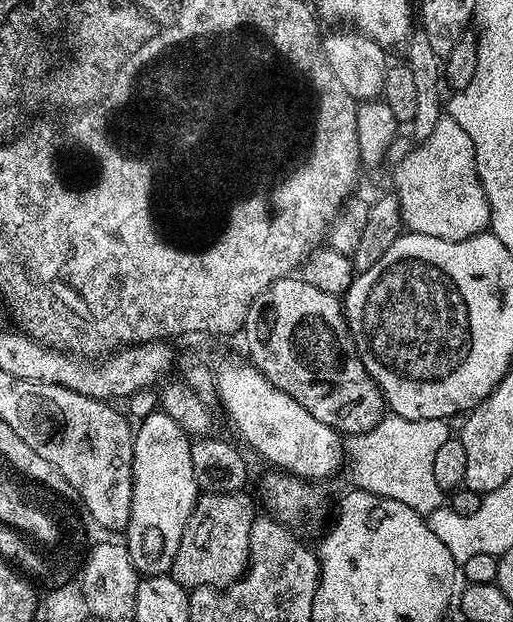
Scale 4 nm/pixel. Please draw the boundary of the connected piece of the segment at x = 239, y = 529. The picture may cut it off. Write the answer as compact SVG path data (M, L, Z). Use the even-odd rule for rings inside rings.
M248 491L205 492L197 497L197 508L183 530L179 554L175 554L172 577L186 589L225 588L245 575L249 567L249 535L255 519Z

